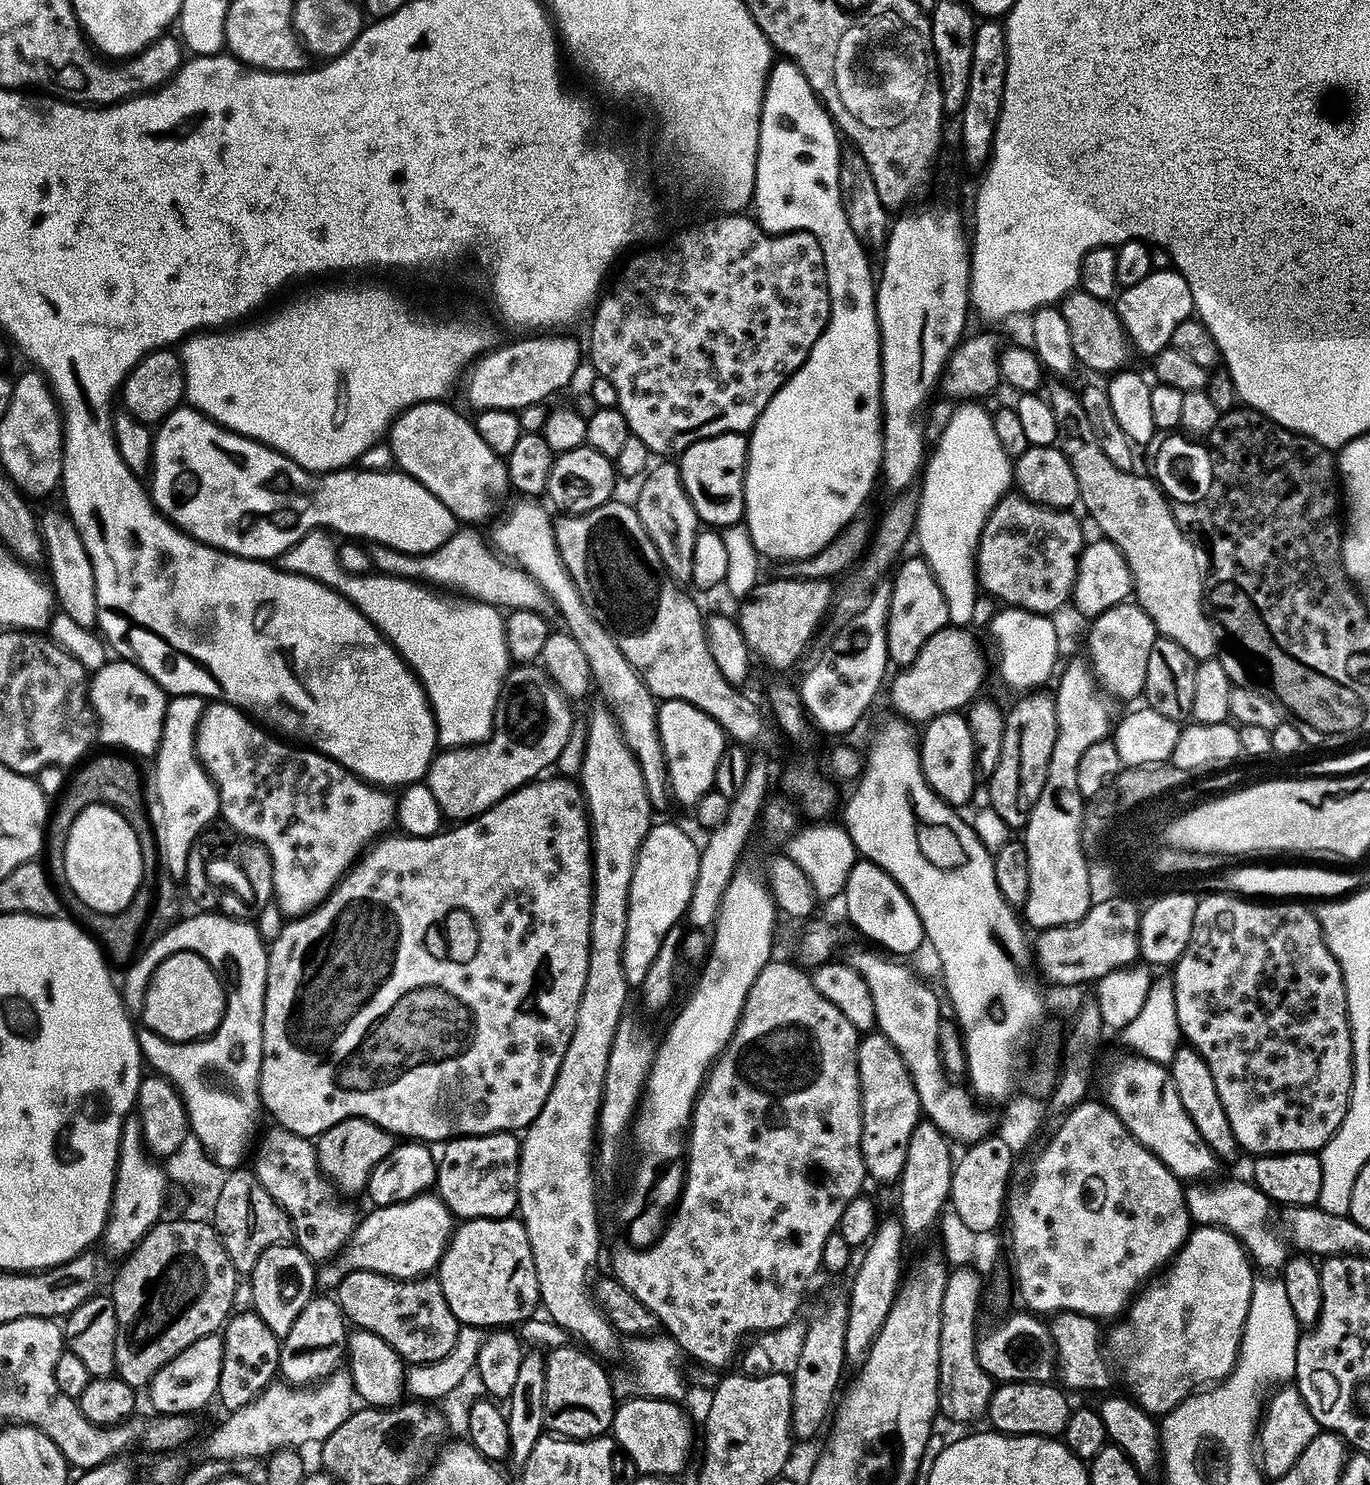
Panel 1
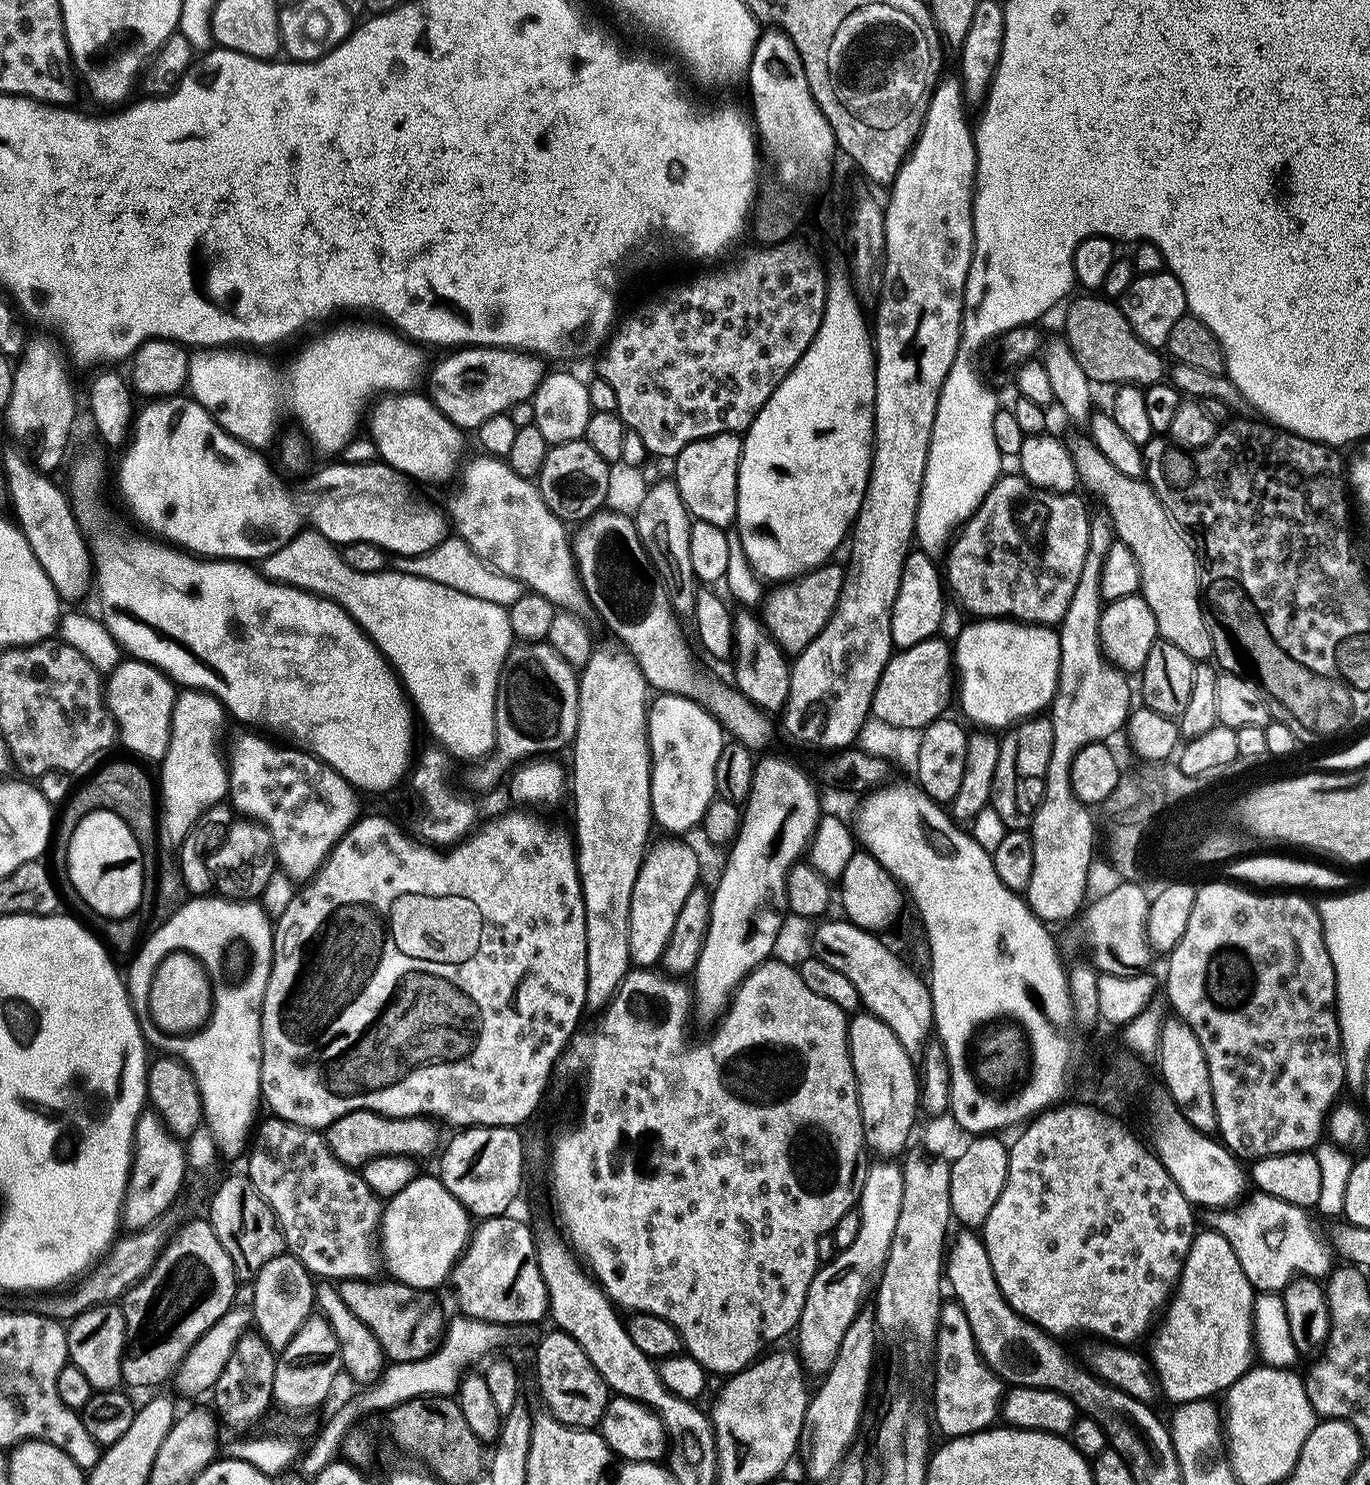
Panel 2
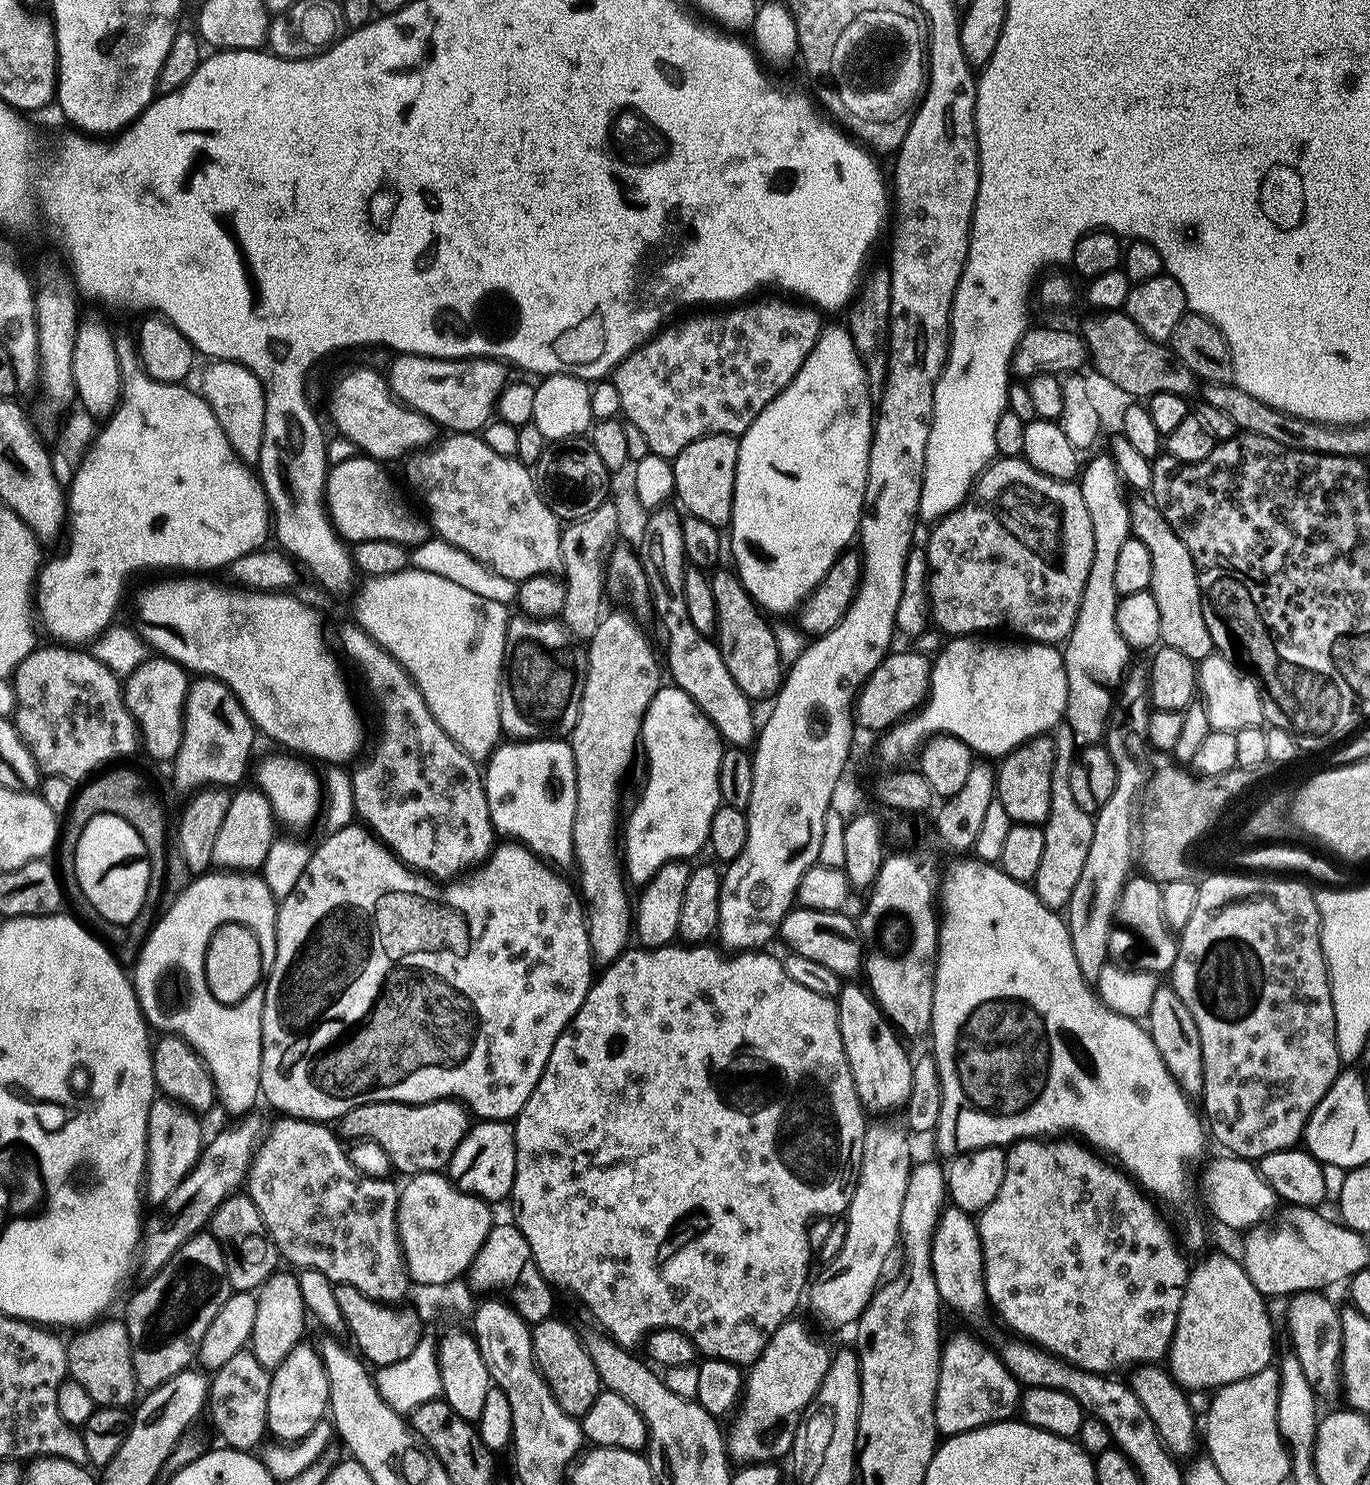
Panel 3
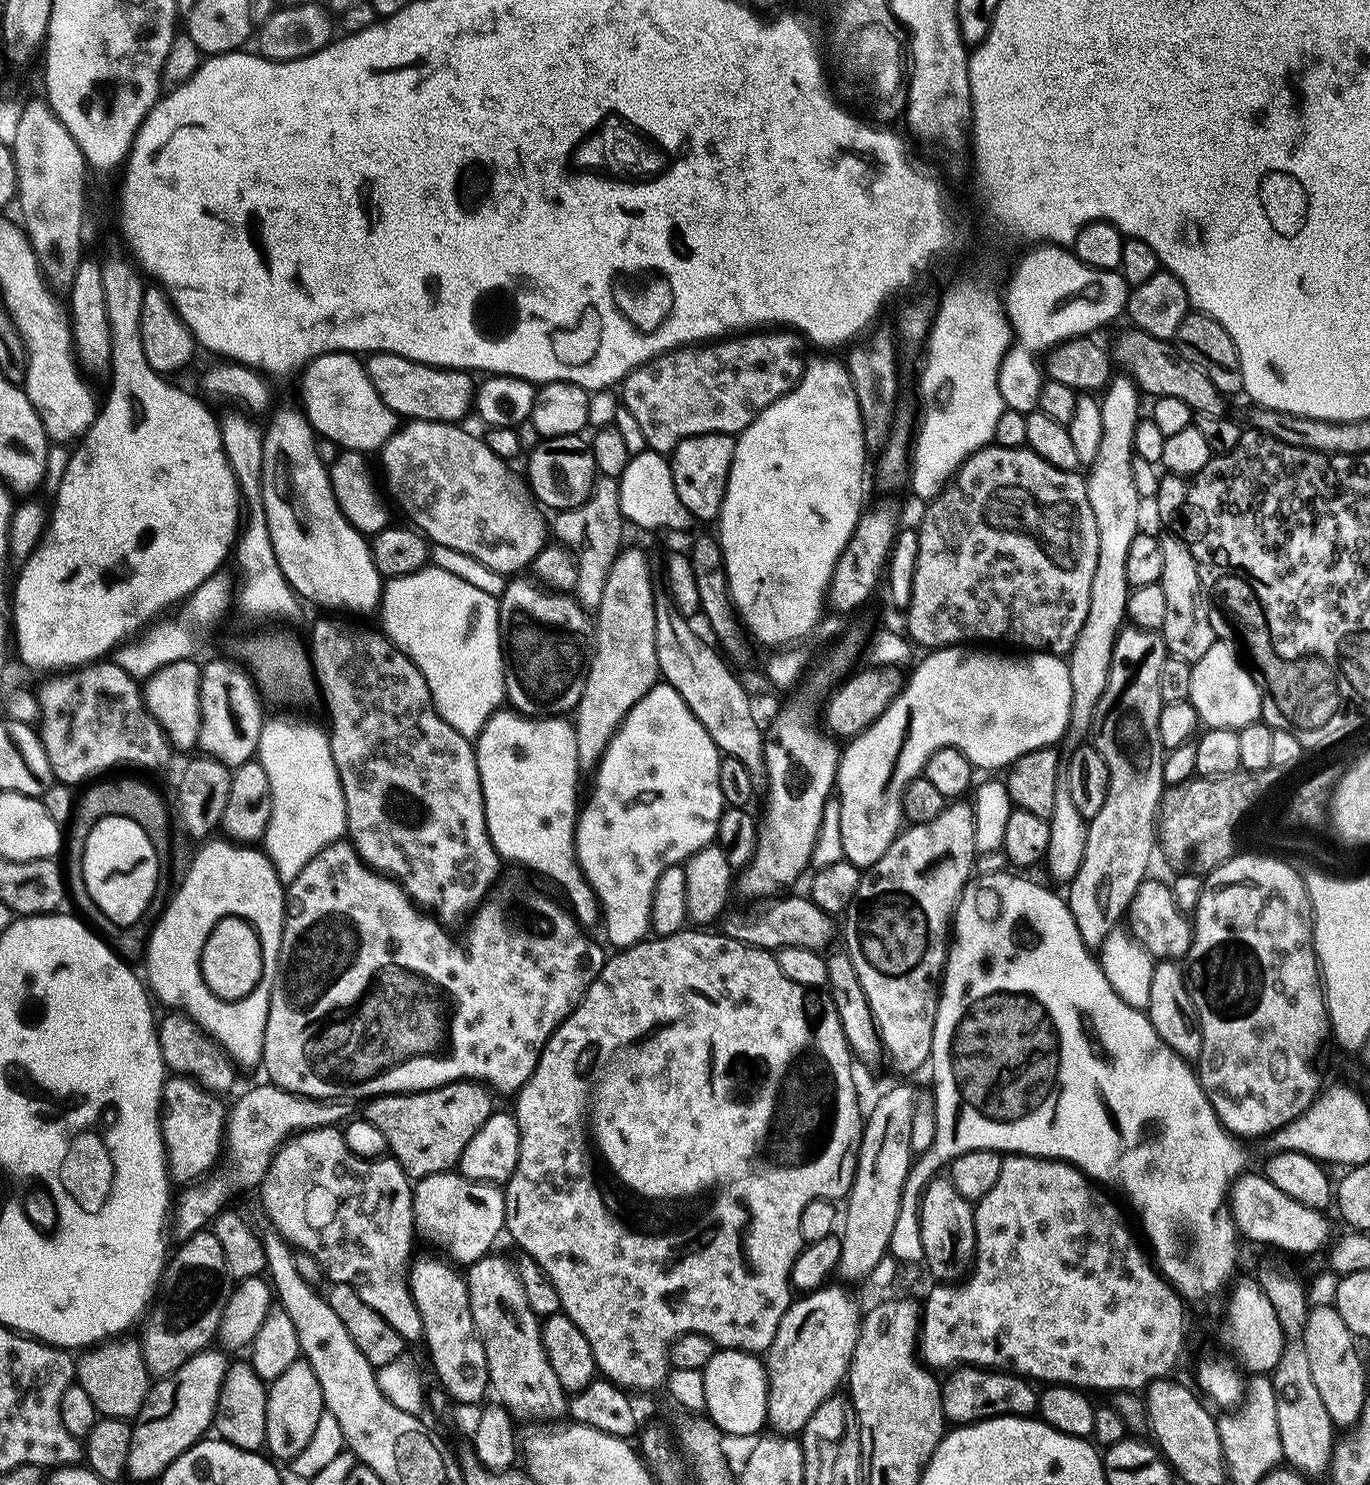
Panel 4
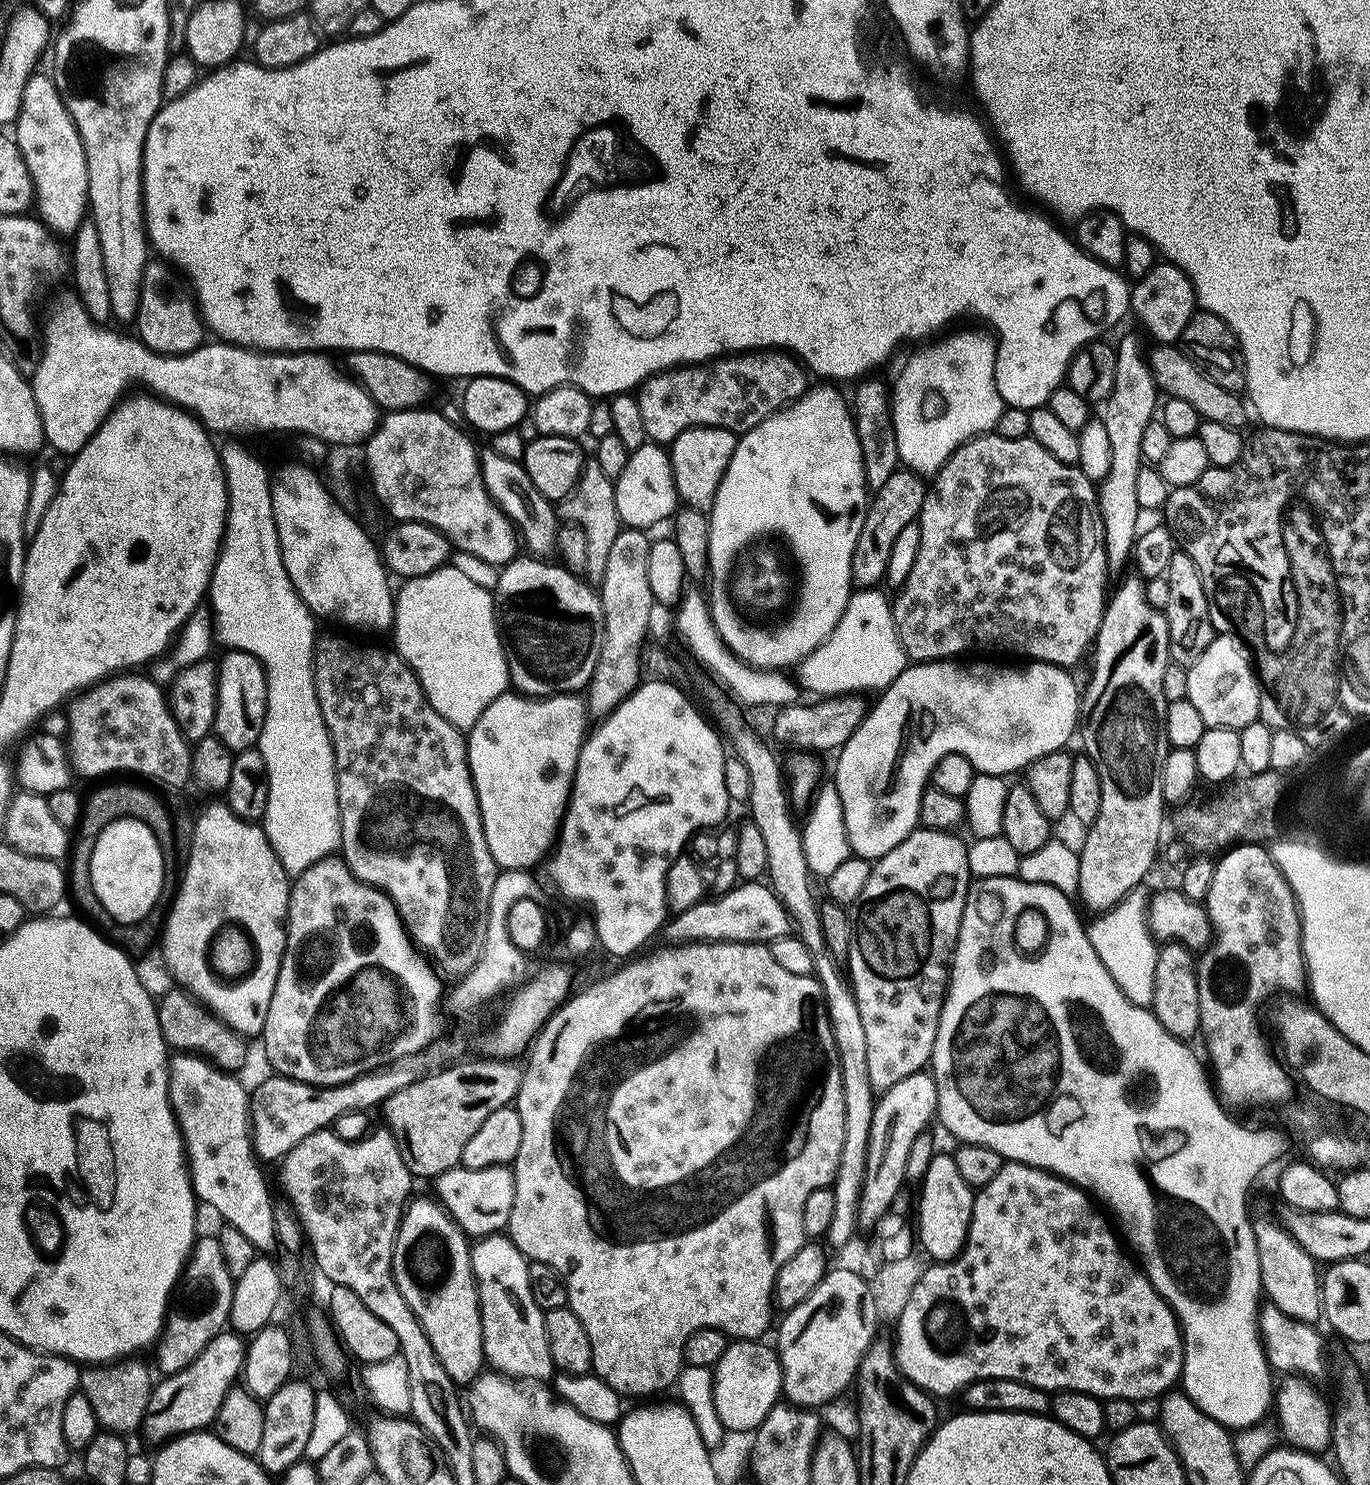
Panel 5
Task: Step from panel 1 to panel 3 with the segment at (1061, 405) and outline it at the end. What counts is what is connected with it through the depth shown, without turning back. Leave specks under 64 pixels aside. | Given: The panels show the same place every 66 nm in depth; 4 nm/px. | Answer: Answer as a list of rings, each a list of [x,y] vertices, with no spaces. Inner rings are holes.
[[[1147,503],[1131,505],[1132,535],[1142,541],[1146,550],[1150,550],[1150,558],[1154,558],[1154,578],[1150,590],[1154,594],[1154,602],[1158,602],[1158,610],[1162,610],[1160,638],[1163,647],[1179,650],[1191,660],[1204,661],[1214,655],[1214,638],[1210,638],[1204,608],[1201,606],[1204,595],[1200,589],[1197,562],[1182,538],[1174,534],[1166,518],[1156,509],[1155,503]]]

